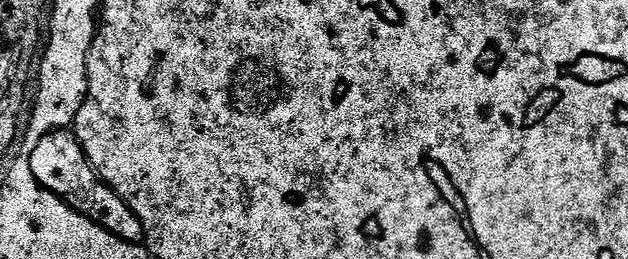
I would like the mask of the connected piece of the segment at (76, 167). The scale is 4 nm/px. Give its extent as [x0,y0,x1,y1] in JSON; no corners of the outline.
[34,131,143,242]

